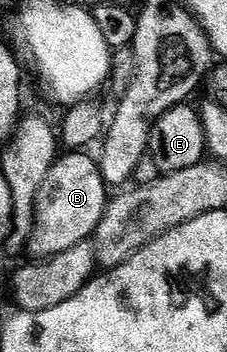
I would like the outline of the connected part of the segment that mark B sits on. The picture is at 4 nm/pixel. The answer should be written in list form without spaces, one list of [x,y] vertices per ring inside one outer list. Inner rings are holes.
[[[85,151],[66,152],[58,156],[51,171],[47,171],[47,179],[43,179],[39,195],[35,195],[33,230],[27,246],[28,256],[33,256],[30,258],[47,261],[55,255],[63,255],[63,251],[71,251],[75,243],[88,241],[96,234],[111,193],[101,174],[100,164],[94,158],[92,161],[89,155]]]

